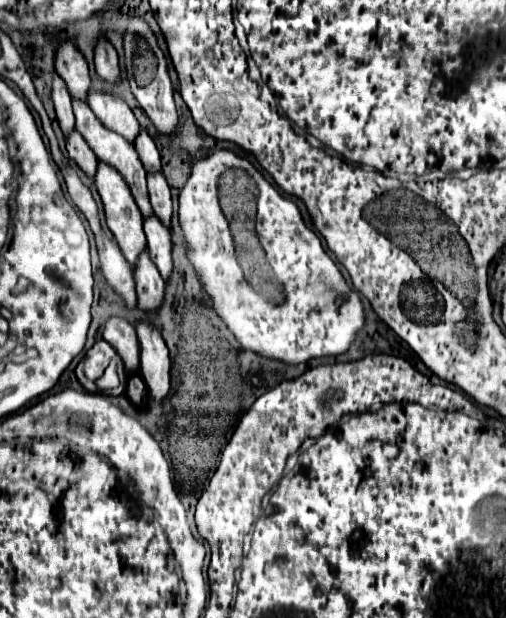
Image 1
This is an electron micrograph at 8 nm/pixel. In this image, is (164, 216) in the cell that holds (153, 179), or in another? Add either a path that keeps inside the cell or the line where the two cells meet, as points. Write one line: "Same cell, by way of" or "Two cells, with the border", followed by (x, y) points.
Same cell, by way of (164, 211)

